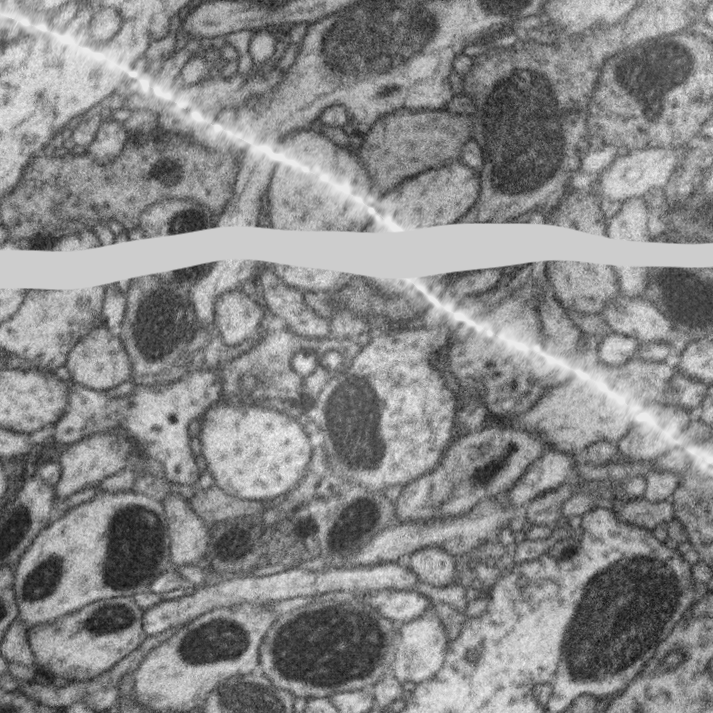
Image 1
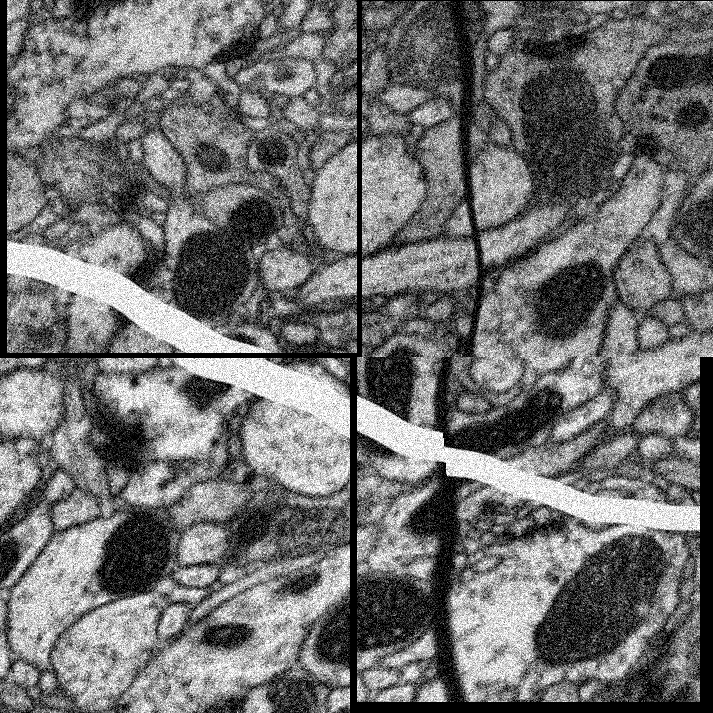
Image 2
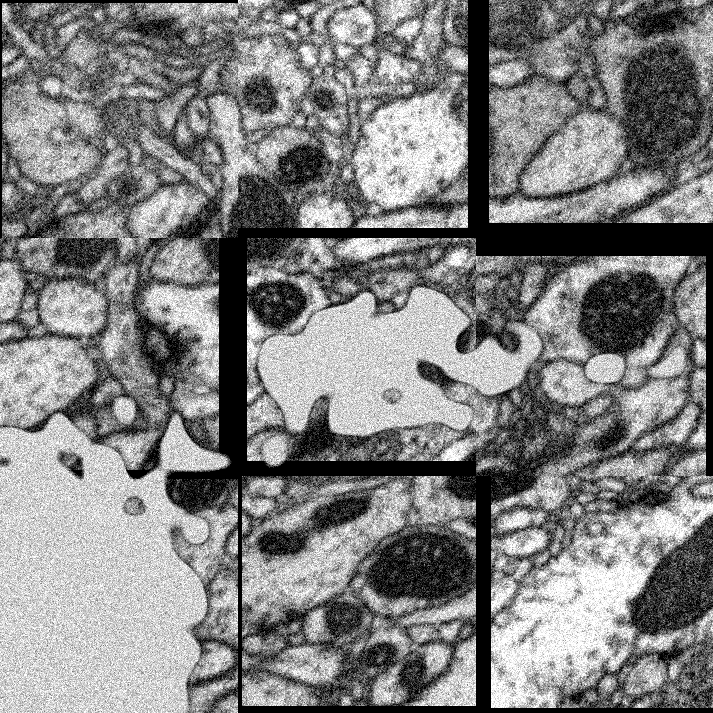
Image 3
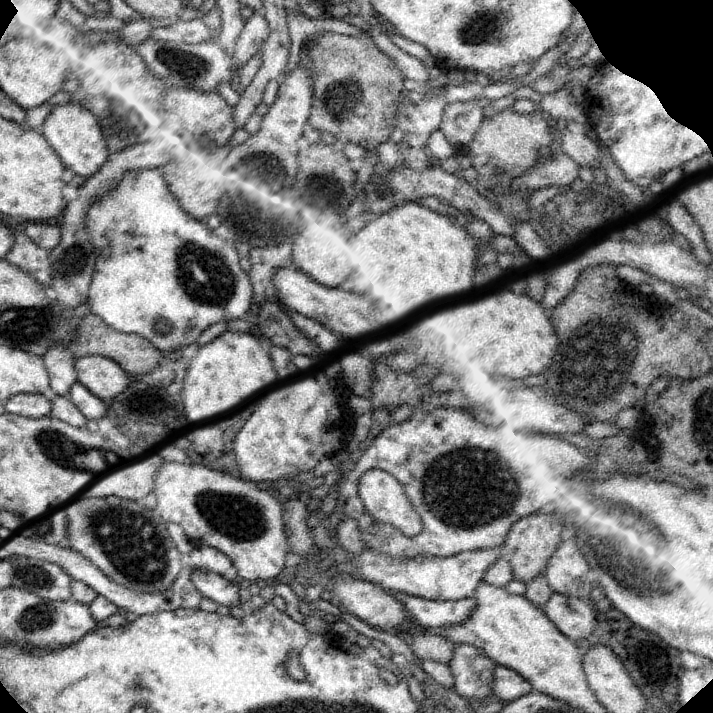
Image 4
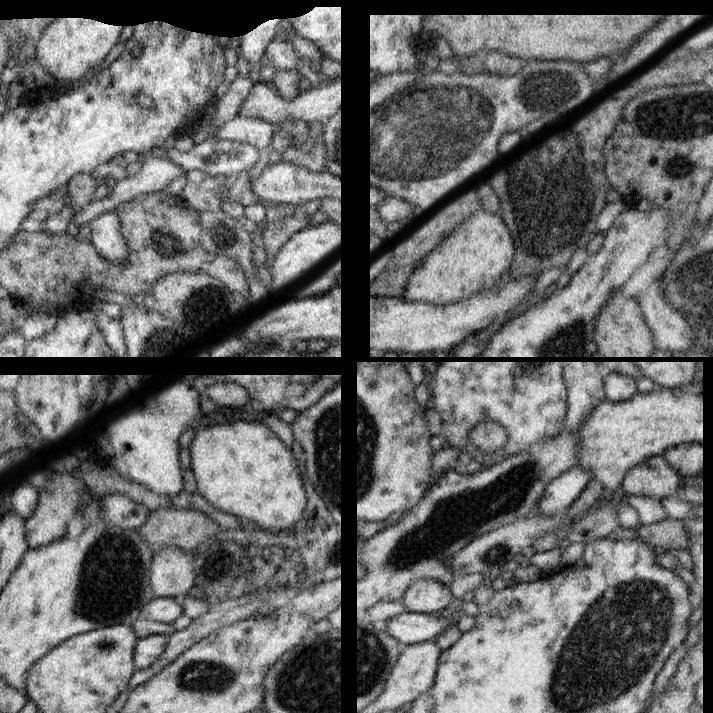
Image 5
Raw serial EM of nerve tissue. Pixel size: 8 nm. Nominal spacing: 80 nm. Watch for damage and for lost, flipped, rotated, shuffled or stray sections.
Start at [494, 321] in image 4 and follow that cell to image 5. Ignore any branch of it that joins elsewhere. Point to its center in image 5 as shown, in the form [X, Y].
[473, 257]

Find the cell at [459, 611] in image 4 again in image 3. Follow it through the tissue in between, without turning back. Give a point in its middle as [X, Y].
[676, 432]

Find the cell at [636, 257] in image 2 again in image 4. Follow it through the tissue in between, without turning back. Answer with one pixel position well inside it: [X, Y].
[532, 541]

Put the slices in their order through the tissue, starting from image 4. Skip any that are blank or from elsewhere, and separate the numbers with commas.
4, 3, 2, 5, 1

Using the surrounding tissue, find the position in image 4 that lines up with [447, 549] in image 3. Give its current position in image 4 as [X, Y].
[156, 542]

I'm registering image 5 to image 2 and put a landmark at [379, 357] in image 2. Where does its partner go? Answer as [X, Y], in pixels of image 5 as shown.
[331, 432]

